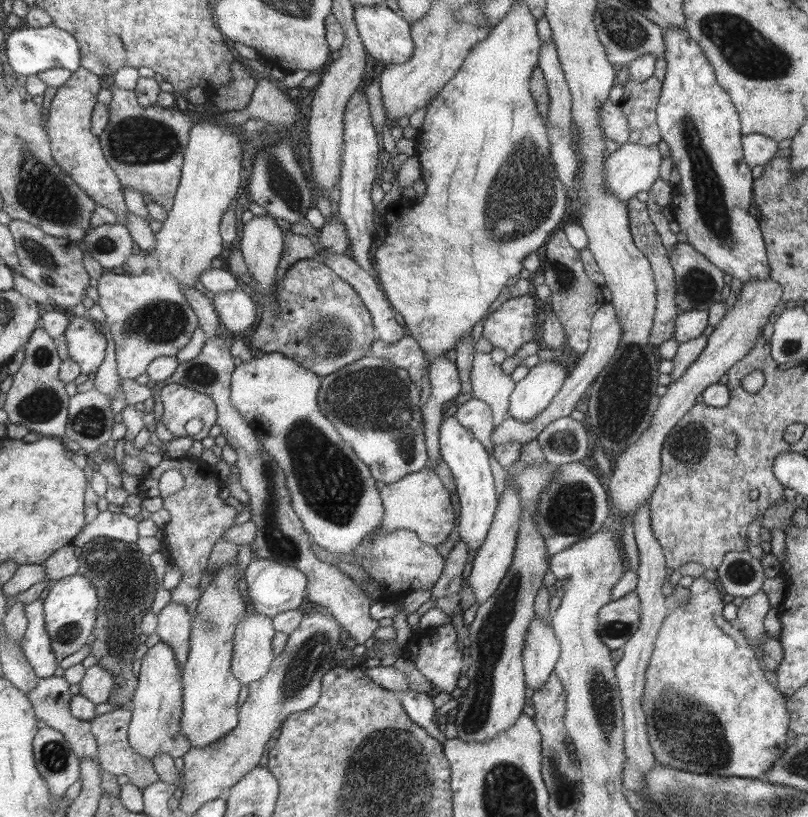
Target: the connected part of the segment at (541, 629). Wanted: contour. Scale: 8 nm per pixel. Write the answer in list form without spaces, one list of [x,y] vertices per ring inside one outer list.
[[[536,616],[528,633],[523,652],[523,671],[526,683],[534,691],[543,686],[555,670],[562,654],[562,642],[555,636],[555,629]]]

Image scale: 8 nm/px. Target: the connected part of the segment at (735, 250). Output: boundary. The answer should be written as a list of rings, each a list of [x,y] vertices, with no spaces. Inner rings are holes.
[[[667,27],[663,30],[666,52],[666,76],[662,80],[662,89],[657,104],[657,125],[661,140],[668,144],[676,170],[681,174],[678,190],[674,192],[667,213],[677,220],[680,230],[686,233],[690,243],[714,266],[717,266],[727,279],[739,278],[742,284],[758,280],[768,280],[771,275],[769,258],[766,258],[764,241],[758,220],[750,216],[748,208],[752,202],[752,175],[750,165],[744,162],[740,138],[740,116],[731,100],[731,95],[718,84],[715,68],[707,59],[702,46],[690,36],[685,28]]]

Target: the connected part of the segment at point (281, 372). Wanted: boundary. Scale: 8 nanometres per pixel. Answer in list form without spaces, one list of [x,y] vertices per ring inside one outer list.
[[[266,353],[261,358],[254,357],[252,361],[235,367],[231,376],[231,400],[247,423],[255,429],[255,435],[262,441],[264,448],[283,469],[292,505],[302,518],[304,529],[311,535],[311,540],[324,551],[338,555],[351,554],[368,535],[381,528],[384,519],[383,500],[371,469],[359,459],[355,449],[343,439],[334,422],[319,407],[321,386],[322,378],[310,369],[282,353]]]

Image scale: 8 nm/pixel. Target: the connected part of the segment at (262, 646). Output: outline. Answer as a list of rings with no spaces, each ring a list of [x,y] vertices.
[[[249,611],[239,623],[235,633],[234,658],[231,669],[241,684],[256,683],[271,670],[275,660],[272,645],[275,637],[272,617]]]

